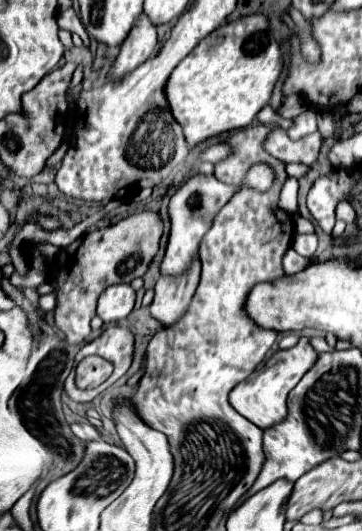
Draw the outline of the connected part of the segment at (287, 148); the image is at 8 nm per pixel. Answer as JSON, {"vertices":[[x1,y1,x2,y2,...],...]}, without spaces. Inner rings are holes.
{"vertices":[[277,126,271,130,267,142,263,142,263,150,269,150,271,156,275,156,277,160,289,164,289,162,299,162,299,164,313,164,317,160,319,154,319,146,321,146,321,132,315,130,315,134,309,134,307,138,301,140,291,140,287,136,287,132]]}

